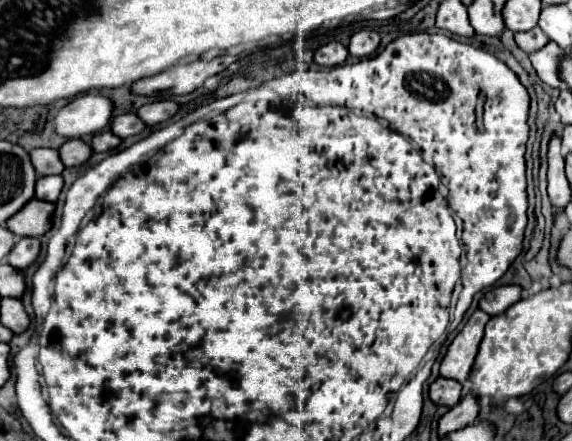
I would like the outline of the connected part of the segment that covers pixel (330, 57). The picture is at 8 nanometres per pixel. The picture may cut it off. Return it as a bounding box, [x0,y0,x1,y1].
[314,41,348,67]

